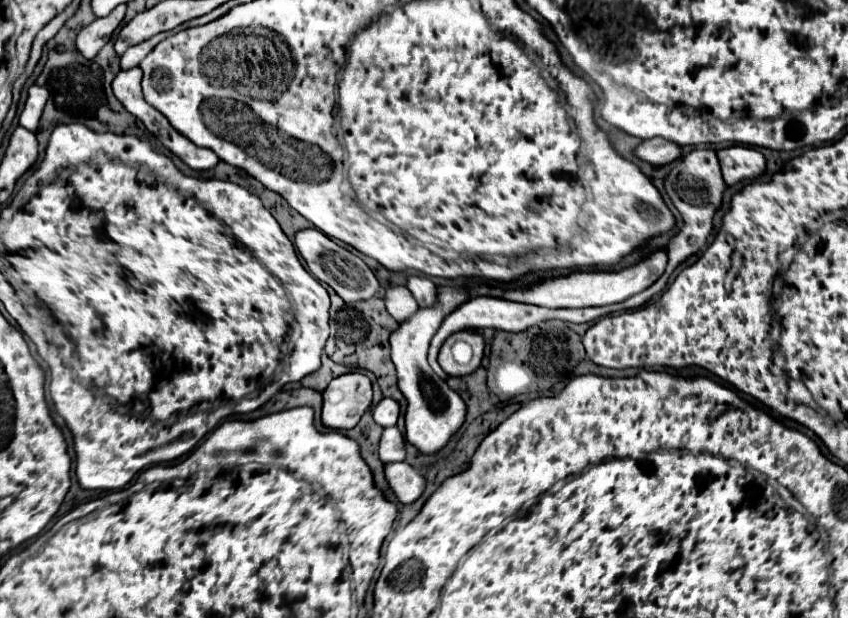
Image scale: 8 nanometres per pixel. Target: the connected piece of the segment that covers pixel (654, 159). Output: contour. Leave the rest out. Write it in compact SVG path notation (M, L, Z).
M649 139L649 141L641 141L633 149L633 153L641 161L647 161L655 167L661 167L661 165L675 161L681 155L681 147L675 147L673 143L663 143L663 139Z

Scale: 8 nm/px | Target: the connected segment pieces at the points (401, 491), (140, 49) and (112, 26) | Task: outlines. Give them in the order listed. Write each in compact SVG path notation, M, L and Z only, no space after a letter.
M407 461L387 463L385 479L401 503L413 503L425 489L425 479Z
M159 33L159 35L155 35L155 37L151 37L151 39L147 39L147 41L143 41L143 43L139 43L139 45L135 45L135 47L131 47L131 49L127 49L123 55L121 55L121 69L131 69L131 67L137 67L139 63L141 63L141 59L159 43L159 41L163 41L165 37L169 37L171 33Z
M117 5L107 17L95 19L87 27L83 27L77 35L77 49L85 59L93 59L99 49L109 41L111 33L119 27L125 17L125 5Z

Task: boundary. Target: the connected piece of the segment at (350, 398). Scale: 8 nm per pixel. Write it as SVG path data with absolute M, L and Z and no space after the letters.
M363 373L335 377L323 391L323 425L335 431L353 429L373 399L371 381Z

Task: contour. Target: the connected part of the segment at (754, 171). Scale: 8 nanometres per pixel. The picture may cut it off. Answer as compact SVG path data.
M741 145L725 147L717 151L717 157L727 185L755 179L765 171L765 157L751 147L741 147Z

